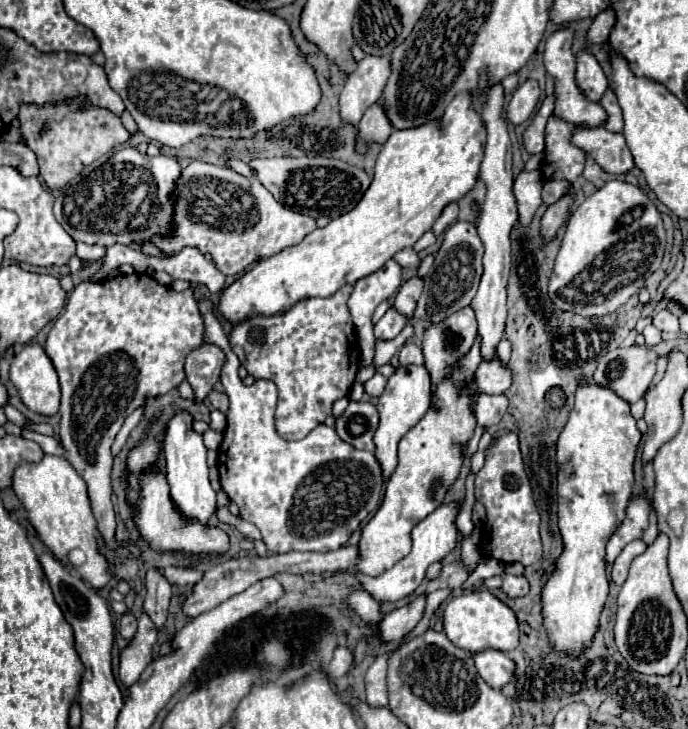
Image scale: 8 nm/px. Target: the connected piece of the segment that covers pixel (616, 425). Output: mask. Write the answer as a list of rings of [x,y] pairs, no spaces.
[[[584,383],[576,389],[576,403],[570,411],[568,423],[556,441],[558,463],[558,529],[562,537],[562,553],[554,563],[554,571],[542,587],[542,625],[548,635],[548,645],[562,655],[580,657],[590,647],[598,631],[598,619],[608,597],[608,577],[604,563],[604,547],[616,527],[624,521],[626,505],[634,487],[634,455],[640,443],[636,419],[630,415],[630,405],[620,399],[612,389]]]

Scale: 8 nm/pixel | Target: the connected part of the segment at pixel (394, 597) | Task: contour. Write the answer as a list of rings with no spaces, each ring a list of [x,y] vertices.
[[[456,503],[450,505],[442,505],[438,507],[432,515],[428,515],[424,521],[420,521],[414,531],[412,531],[412,551],[402,557],[392,569],[386,569],[382,575],[378,577],[368,577],[360,571],[354,573],[354,577],[362,583],[362,587],[376,599],[376,601],[400,601],[404,597],[408,597],[410,593],[416,591],[416,587],[422,583],[422,579],[426,577],[426,569],[430,563],[440,561],[444,555],[448,555],[454,547],[456,547],[456,525],[454,519],[458,515],[458,507]]]

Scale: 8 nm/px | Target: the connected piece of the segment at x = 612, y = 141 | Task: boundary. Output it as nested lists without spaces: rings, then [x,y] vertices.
[[[604,127],[576,129],[570,137],[572,145],[596,159],[606,173],[628,173],[634,167],[630,149],[626,147],[622,133],[610,133]]]

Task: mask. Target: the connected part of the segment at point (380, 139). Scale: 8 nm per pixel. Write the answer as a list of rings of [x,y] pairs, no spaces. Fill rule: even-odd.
[[[376,101],[370,105],[358,125],[360,131],[360,141],[358,141],[358,151],[366,151],[366,143],[384,143],[388,135],[392,133],[392,123],[388,121],[388,115],[384,111],[382,101]]]

